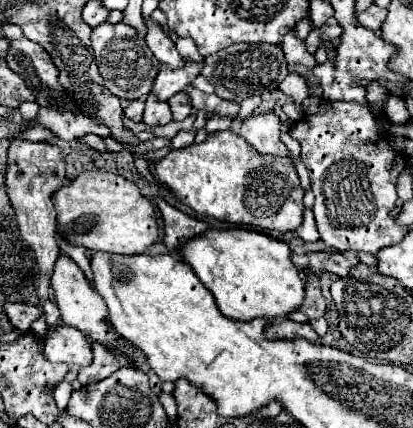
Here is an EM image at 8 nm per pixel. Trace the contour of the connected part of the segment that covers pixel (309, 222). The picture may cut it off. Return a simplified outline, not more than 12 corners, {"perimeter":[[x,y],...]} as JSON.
{"perimeter":[[305,209],[299,237],[317,241],[313,211]]}

